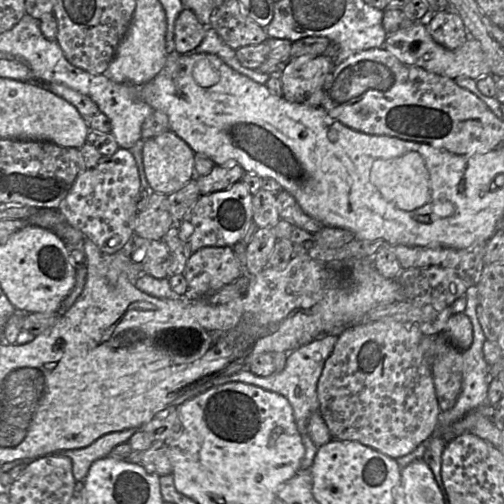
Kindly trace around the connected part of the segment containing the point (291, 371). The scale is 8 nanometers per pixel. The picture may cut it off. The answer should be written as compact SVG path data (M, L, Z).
M326 334L293 350L287 354L284 369L281 372L274 373L268 377L256 376L250 370L243 370L236 374L218 377L221 381L223 380L223 383L242 382L258 386L265 390L278 393L289 401L293 409L297 430L305 447L305 456L302 460L300 471L310 470L318 450L318 447L314 444L308 434L307 425L310 415L315 411L319 411L320 404L317 397L318 380L321 376L324 364L332 353L337 340L338 336Z

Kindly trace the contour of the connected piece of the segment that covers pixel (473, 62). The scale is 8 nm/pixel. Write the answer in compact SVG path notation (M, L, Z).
M414 22L410 27L388 35L383 48L405 65L418 66L428 72L453 80L460 76L477 80L480 77L491 75L481 44L476 39L469 38L459 48L449 50L433 40L426 25L422 22Z

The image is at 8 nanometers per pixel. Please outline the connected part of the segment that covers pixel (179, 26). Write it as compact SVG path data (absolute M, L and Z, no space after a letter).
M183 8L174 25L175 51L179 54L191 53L204 39L206 30L191 10Z

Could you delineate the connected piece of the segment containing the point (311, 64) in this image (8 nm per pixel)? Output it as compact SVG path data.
M323 54L290 59L280 74L283 97L293 103L320 106L323 84L334 66Z

